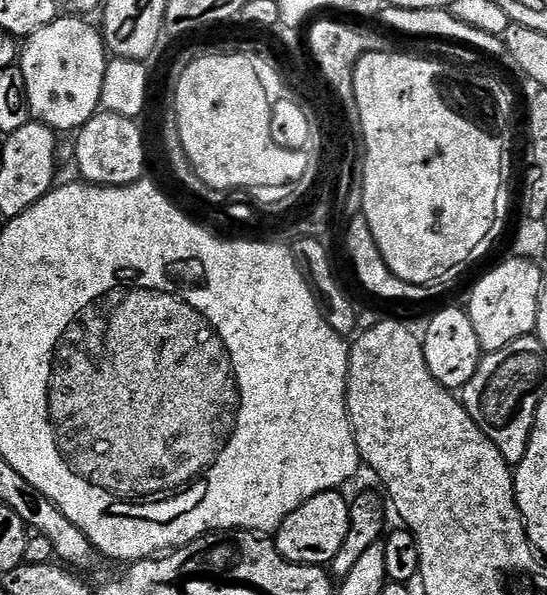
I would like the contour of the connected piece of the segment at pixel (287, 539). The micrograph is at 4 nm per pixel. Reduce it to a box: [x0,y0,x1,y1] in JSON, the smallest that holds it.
[273,490,350,567]

